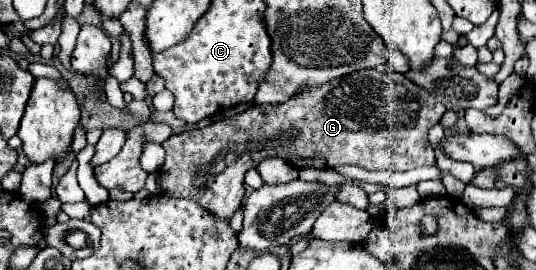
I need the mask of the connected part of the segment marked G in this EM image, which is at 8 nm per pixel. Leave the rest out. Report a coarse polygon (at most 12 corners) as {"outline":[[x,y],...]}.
{"outline":[[354,71],[162,143],[160,191],[218,219],[244,173],[434,165],[446,107]]}

